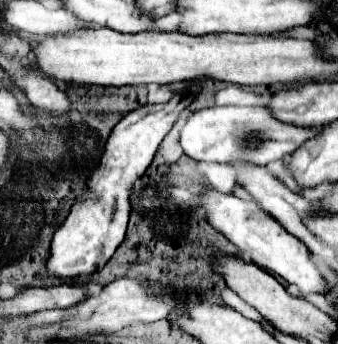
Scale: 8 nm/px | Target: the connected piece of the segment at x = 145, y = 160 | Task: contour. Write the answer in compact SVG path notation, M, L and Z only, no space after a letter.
M175 94L169 104L147 104L129 112L111 132L101 164L87 182L87 192L77 198L67 220L57 228L51 242L51 256L47 260L47 270L51 276L73 278L81 274L93 274L103 268L105 262L115 254L125 238L129 220L129 194L137 178L143 176L151 164L157 146L171 130L177 114L187 108L191 94Z

